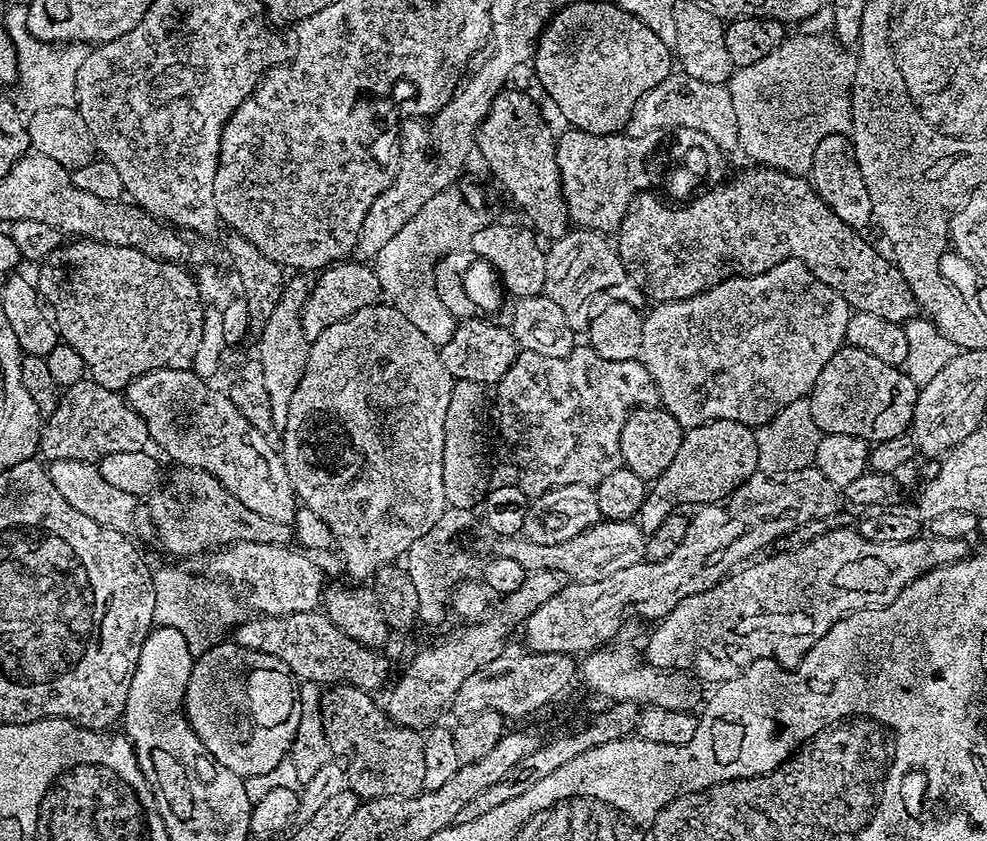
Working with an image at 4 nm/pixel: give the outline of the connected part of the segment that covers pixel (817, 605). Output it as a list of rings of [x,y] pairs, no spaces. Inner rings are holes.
[[[855,527],[829,528],[821,536],[796,546],[800,548],[793,552],[782,552],[778,556],[765,555],[760,558],[765,560],[757,559],[733,571],[710,590],[682,598],[682,602],[678,602],[678,606],[674,606],[674,610],[670,610],[670,614],[666,614],[649,634],[647,663],[656,669],[691,674],[700,682],[709,680],[712,686],[725,684],[730,678],[738,678],[738,674],[759,660],[775,660],[791,670],[816,645],[818,638],[822,638],[822,634],[834,626],[834,622],[867,608],[890,606],[900,597],[902,590],[906,590],[906,586],[910,586],[922,574],[967,558],[970,554],[968,546],[968,540],[938,538],[931,534],[922,534],[917,540],[889,546],[866,542],[866,538],[862,538]]]

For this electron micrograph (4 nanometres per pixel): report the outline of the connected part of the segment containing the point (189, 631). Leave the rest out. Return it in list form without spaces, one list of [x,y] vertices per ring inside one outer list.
[[[156,568],[154,582],[154,621],[161,628],[173,628],[186,638],[193,657],[209,652],[223,632],[231,633],[242,619],[241,601],[237,593],[215,579],[195,576],[184,568]]]

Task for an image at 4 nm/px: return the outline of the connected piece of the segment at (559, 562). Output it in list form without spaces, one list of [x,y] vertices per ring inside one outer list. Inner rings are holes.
[[[601,519],[600,523],[592,528],[570,538],[570,542],[558,542],[558,546],[538,546],[538,542],[510,536],[497,539],[494,552],[502,558],[515,558],[528,572],[554,572],[566,578],[571,577],[576,582],[598,582],[598,578],[610,578],[610,574],[615,574],[617,570],[626,570],[626,566],[645,563],[645,539],[646,533],[635,519]]]

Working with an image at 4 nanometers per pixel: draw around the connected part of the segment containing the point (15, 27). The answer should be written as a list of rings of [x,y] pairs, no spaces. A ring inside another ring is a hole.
[[[24,4],[10,5],[6,8],[2,22],[14,42],[16,61],[18,62],[18,88],[24,99],[23,107],[28,110],[49,108],[50,106],[66,106],[76,108],[76,83],[78,70],[82,70],[82,62],[86,62],[90,48],[86,44],[51,44],[34,38],[28,29],[28,10]]]

